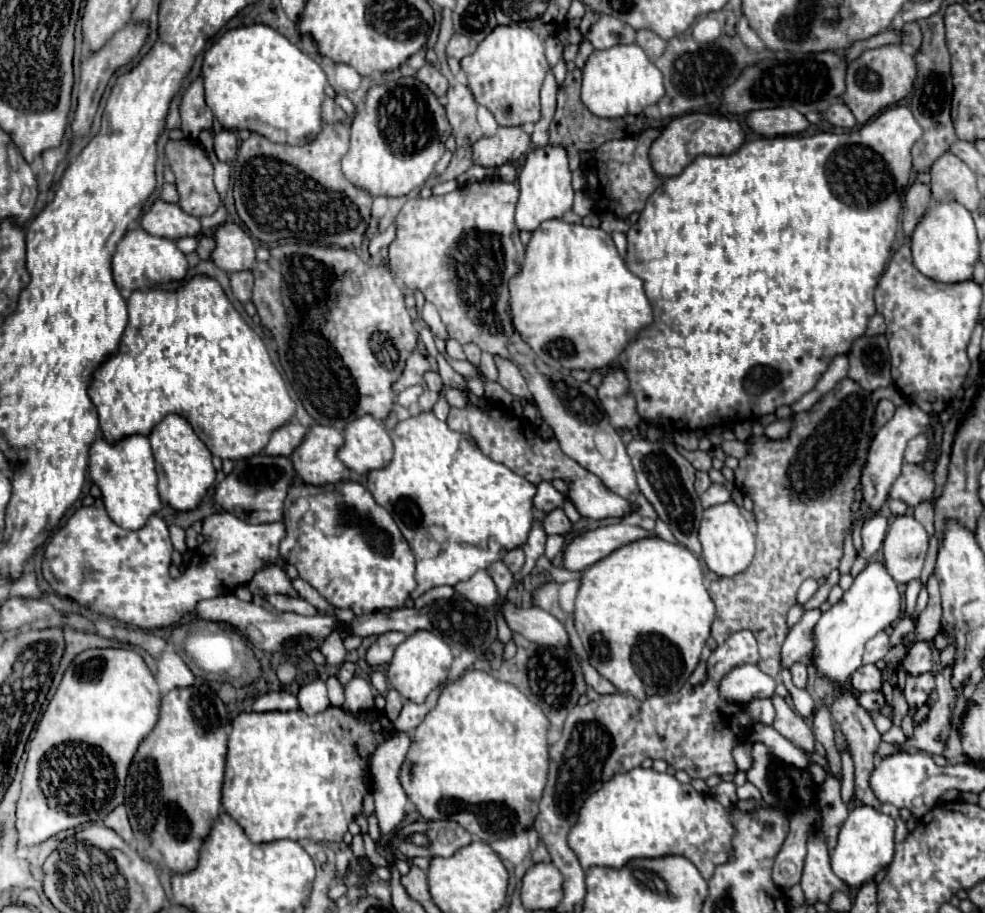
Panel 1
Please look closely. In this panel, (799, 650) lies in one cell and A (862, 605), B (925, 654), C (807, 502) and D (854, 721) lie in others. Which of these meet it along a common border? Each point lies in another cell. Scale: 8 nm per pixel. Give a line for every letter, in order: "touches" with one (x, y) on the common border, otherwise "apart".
A: touches (814, 635)
B: apart
C: touches (781, 649)
D: apart

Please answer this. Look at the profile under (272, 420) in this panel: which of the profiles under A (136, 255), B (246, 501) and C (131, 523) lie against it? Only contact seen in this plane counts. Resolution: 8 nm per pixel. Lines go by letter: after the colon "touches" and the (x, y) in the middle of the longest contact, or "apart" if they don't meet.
A: touches (144, 289)
B: touches (248, 457)
C: touches (122, 438)

